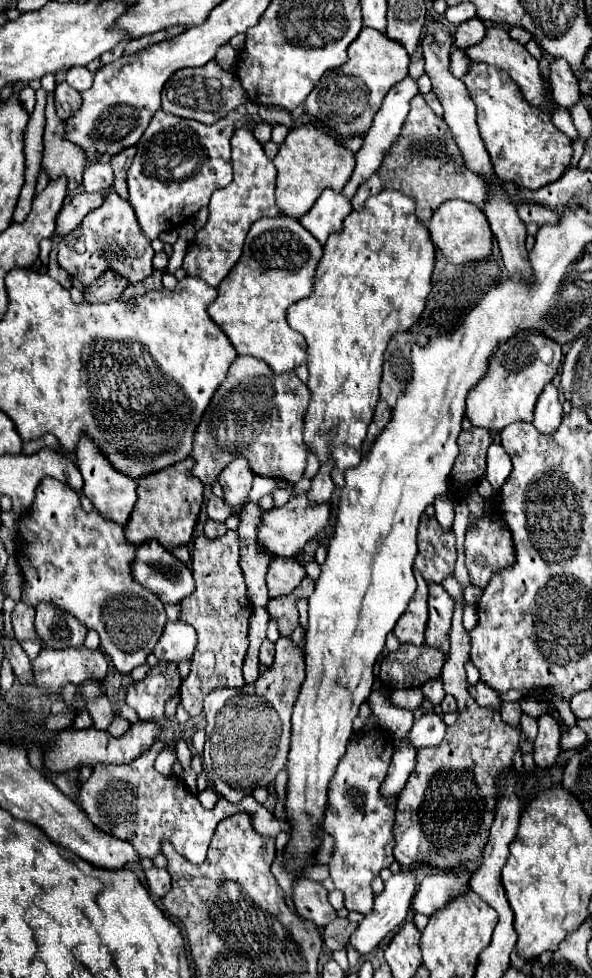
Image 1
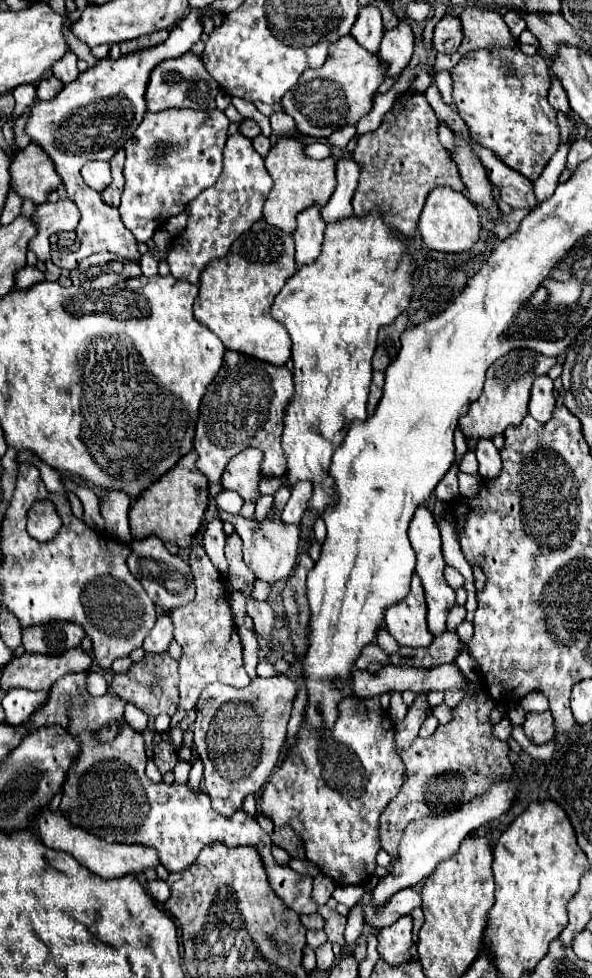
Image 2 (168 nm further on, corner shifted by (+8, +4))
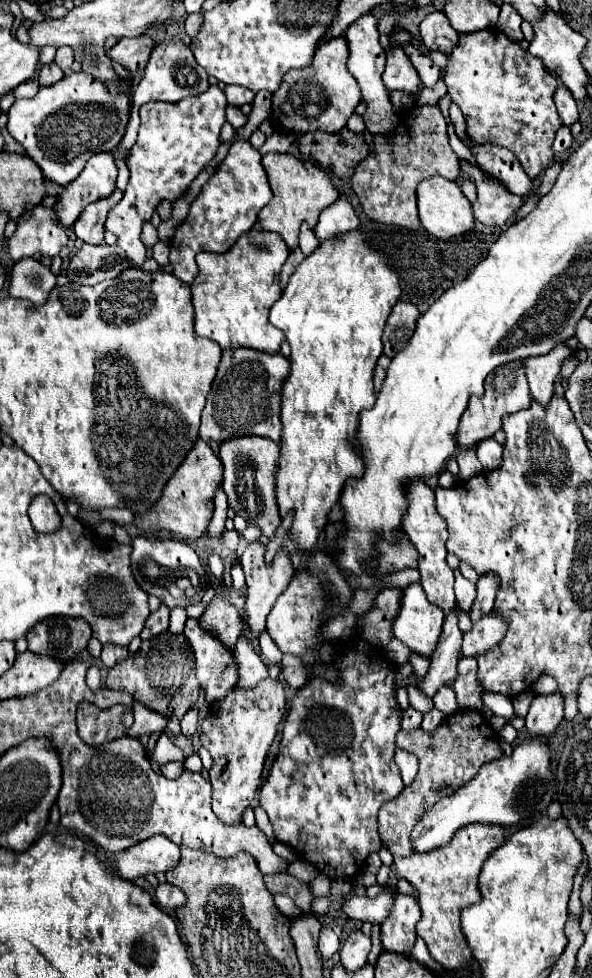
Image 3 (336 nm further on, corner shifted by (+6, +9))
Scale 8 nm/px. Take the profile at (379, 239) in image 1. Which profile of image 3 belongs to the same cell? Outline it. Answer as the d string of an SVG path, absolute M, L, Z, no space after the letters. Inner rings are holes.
M361 229L335 235L323 241L289 277L287 287L271 307L269 321L285 331L291 345L291 375L281 391L281 423L283 443L277 463L277 505L281 515L295 511L289 535L299 543L303 551L311 551L319 541L327 513L337 503L343 483L349 477L363 475L363 463L359 451L355 451L355 427L359 425L359 411L371 409L375 403L373 369L383 353L383 327L401 295L397 273L389 267L387 259L377 253L365 239Z

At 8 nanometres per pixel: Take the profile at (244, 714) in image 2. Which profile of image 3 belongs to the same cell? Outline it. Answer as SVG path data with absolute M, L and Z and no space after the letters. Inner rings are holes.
M269 677L251 689L231 689L231 693L227 693L225 699L215 701L207 709L201 721L201 745L213 757L213 767L209 769L209 781L213 787L213 813L223 823L241 823L241 813L255 799L261 787L261 775L269 747L277 737L277 727L283 721L285 711L285 683Z

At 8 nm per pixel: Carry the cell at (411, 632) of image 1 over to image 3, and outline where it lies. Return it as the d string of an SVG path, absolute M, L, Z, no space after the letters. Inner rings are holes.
M419 583L403 587L401 609L393 621L393 635L413 653L431 657L443 627L443 611L429 603Z

